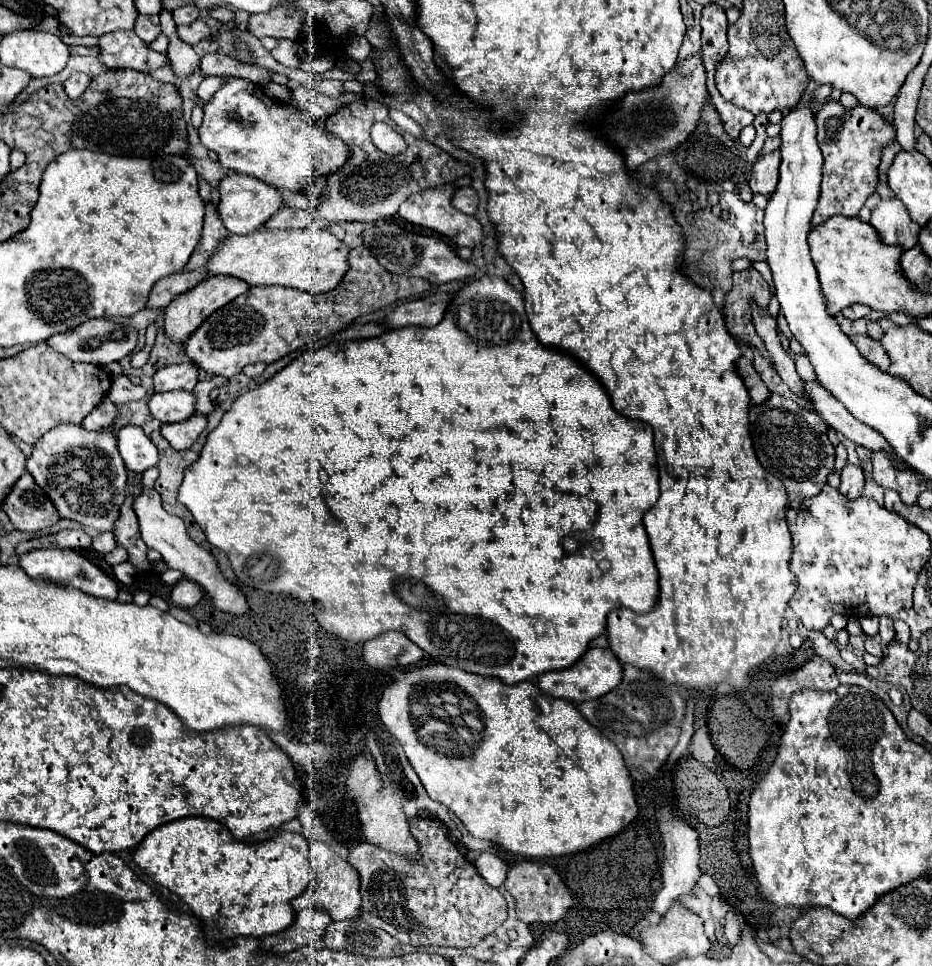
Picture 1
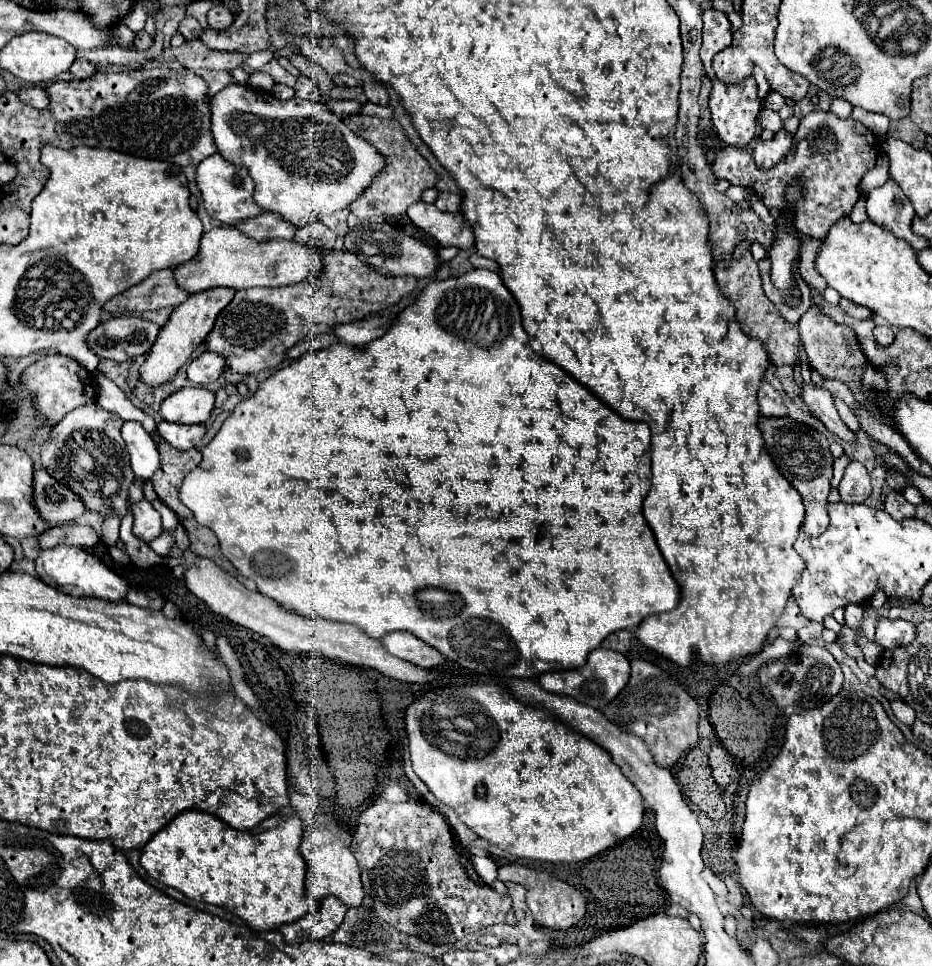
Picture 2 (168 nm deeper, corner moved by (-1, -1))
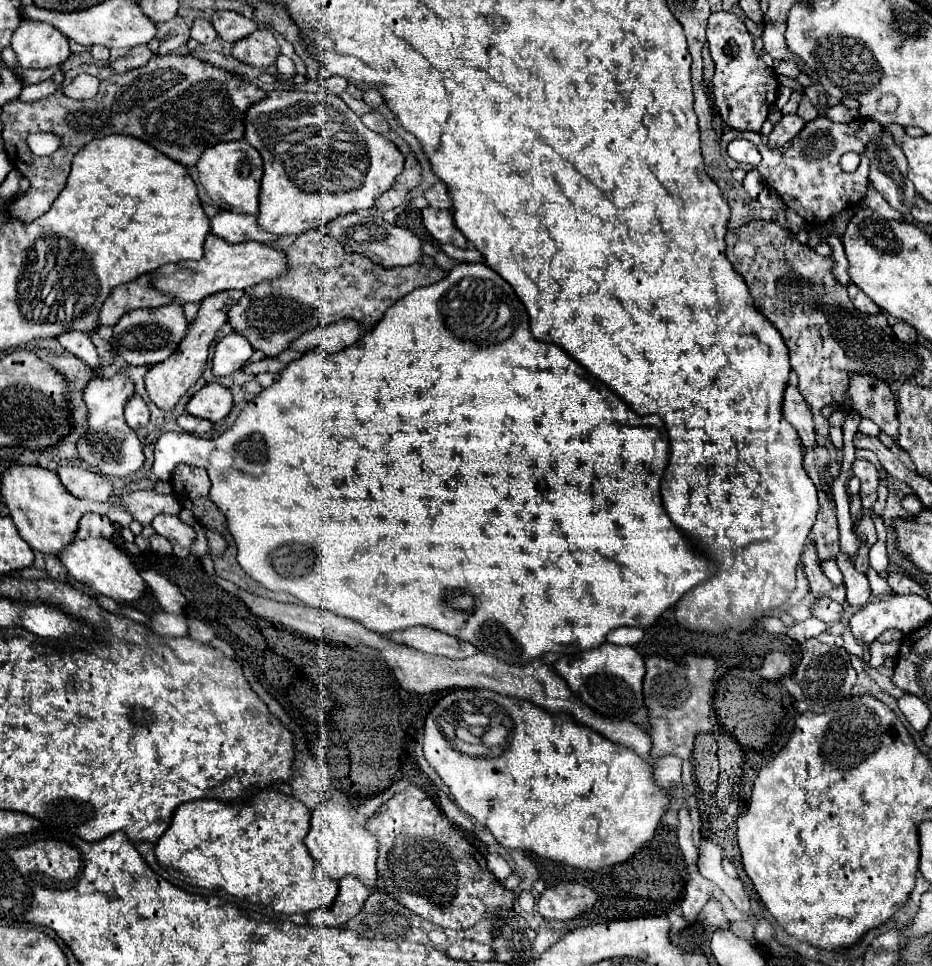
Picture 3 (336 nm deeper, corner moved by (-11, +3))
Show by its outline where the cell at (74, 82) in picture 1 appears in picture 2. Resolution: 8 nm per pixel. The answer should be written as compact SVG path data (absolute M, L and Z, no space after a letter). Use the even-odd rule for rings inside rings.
M78 56L78 58L74 60L74 64L70 66L70 72L72 72L76 78L88 78L88 76L92 76L92 74L96 72L96 66L94 66L90 60Z

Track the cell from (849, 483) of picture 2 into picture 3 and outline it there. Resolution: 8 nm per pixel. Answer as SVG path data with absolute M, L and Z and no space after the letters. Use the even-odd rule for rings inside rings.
M854 460L854 476L860 480L860 498L864 508L872 508L878 496L878 470L868 460Z

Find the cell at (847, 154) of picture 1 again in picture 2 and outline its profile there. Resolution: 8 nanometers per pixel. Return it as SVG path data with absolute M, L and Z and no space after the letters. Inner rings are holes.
M814 110L800 120L798 132L794 134L792 152L774 168L758 168L748 150L724 146L714 160L714 176L718 180L724 178L730 184L754 190L760 194L760 200L766 208L792 210L794 226L800 234L824 238L830 226L836 220L844 218L860 198L860 180L868 170L876 166L876 158L876 138L862 122L856 122L852 118L840 120L832 112ZM798 180L802 184L802 200L790 204L786 202L786 186L796 184Z

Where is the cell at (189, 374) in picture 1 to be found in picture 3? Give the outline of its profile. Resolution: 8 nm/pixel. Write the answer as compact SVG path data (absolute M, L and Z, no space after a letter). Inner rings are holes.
M236 332L224 336L216 344L216 352L212 358L214 376L230 376L232 372L240 370L246 364L246 360L252 356L252 352L254 350L248 344L248 340L244 340L244 336Z

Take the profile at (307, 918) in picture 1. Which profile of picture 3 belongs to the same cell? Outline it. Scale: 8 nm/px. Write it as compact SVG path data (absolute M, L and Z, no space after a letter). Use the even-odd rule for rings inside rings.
M344 876L344 880L340 880L340 888L338 888L338 896L336 896L334 904L330 908L310 912L306 916L306 922L310 926L342 928L350 918L354 918L360 912L368 894L370 892L368 892L368 888L364 888L364 884L360 884L352 876Z

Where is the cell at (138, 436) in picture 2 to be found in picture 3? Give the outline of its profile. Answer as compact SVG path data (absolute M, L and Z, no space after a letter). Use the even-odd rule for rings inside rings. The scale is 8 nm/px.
M136 394L128 400L124 410L126 410L124 412L126 414L126 424L130 428L134 428L134 430L138 430L138 428L142 428L142 426L146 426L150 422L150 410L148 410L146 402Z

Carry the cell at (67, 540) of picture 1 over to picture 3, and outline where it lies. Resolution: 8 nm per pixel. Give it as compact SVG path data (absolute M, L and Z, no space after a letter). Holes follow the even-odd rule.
M84 514L76 530L76 538L90 538L90 536L110 538L112 534L114 534L112 522L100 514Z

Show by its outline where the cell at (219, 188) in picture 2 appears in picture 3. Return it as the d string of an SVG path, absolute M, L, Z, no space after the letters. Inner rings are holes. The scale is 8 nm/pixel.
M246 140L224 142L208 148L204 156L200 156L198 164L198 178L208 196L220 210L232 210L240 214L256 214L258 212L258 192L262 180L262 158L256 148L248 146Z

